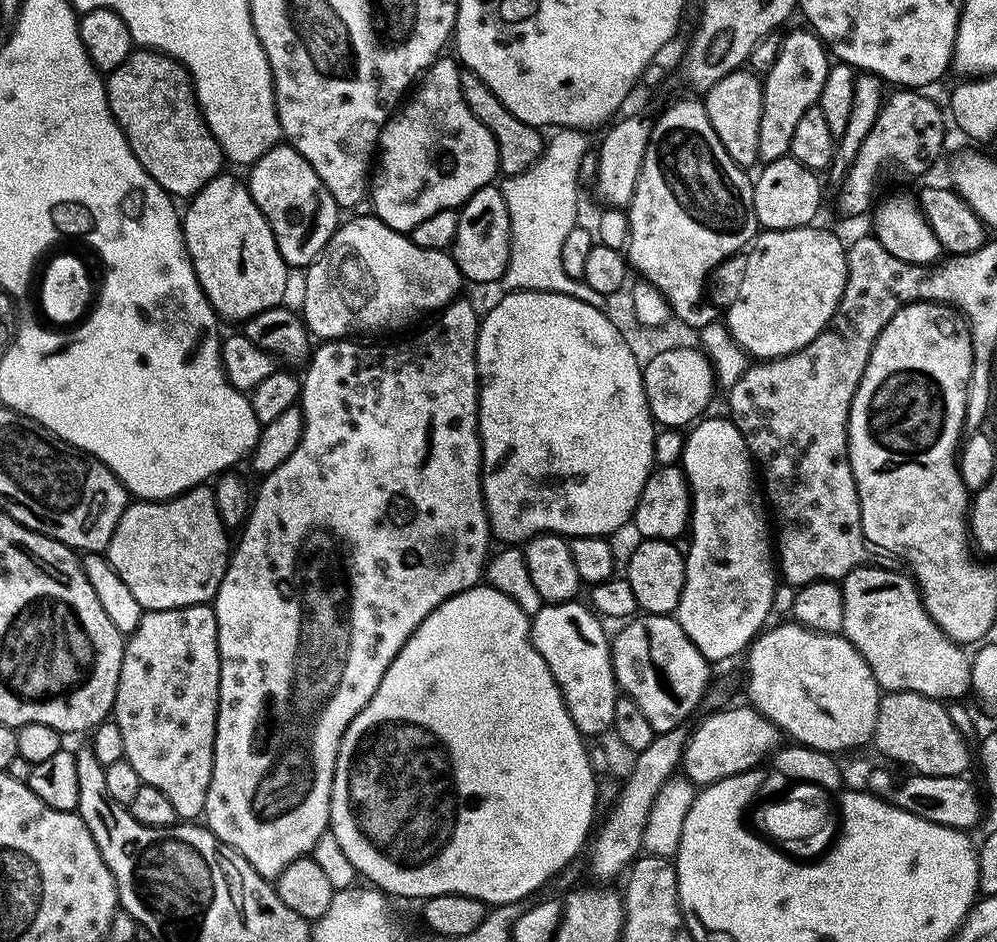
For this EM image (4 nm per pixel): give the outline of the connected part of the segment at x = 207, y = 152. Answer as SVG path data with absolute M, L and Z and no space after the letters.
M134 50L128 55L126 62L122 62L122 66L118 66L113 72L107 73L106 87L108 89L108 105L118 122L118 126L124 131L124 137L128 140L130 150L134 150L138 162L142 162L142 166L152 175L154 182L158 182L169 196L191 198L202 190L202 186L206 186L213 178L221 175L223 168L220 167L226 164L225 154L220 149L220 143L216 141L214 134L208 129L208 123L204 121L204 113L200 111L200 104L196 101L196 89L192 86L192 77L188 75L188 69L176 61L173 56L165 56L162 52L151 50Z

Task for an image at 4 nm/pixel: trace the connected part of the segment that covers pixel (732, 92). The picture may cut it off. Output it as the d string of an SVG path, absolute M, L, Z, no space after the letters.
M752 70L739 72L727 72L721 80L716 81L713 88L707 89L708 98L704 100L705 108L710 118L710 126L714 126L714 134L718 134L718 142L726 146L726 154L730 154L733 160L741 166L757 163L760 151L758 150L758 126L762 118L762 102L764 101L764 85L761 77Z

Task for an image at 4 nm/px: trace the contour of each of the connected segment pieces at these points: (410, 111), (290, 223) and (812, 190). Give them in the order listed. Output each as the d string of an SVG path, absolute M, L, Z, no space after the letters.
M436 59L423 73L418 87L411 93L412 101L410 96L407 103L389 119L378 141L380 173L377 176L375 173L370 184L371 211L396 232L411 233L412 228L430 218L430 214L438 214L447 208L459 209L479 188L489 187L498 176L500 151L496 148L491 127L475 111L471 112L464 101L464 92L460 89L461 65L455 59L444 59Z
M281 142L266 154L262 154L256 163L247 169L247 172L246 183L250 198L254 198L258 210L274 234L274 242L278 246L282 258L288 263L289 269L304 270L325 251L330 235L329 229L316 228L316 215L320 212L322 185L318 174L314 174L314 166L310 166L310 162L306 162L306 158L302 158L302 154L298 154L298 150L291 144Z
M792 155L777 160L769 160L763 165L756 184L751 185L752 212L761 229L781 232L787 228L802 228L813 223L816 211L820 208L820 180L815 171Z

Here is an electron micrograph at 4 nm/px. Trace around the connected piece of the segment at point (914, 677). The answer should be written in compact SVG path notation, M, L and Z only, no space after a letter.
M858 566L842 577L844 593L843 635L866 658L870 670L878 678L888 676L888 692L920 693L941 702L958 700L970 686L971 655L961 645L955 644L928 616L921 600L920 589L907 571L891 572L888 568Z

